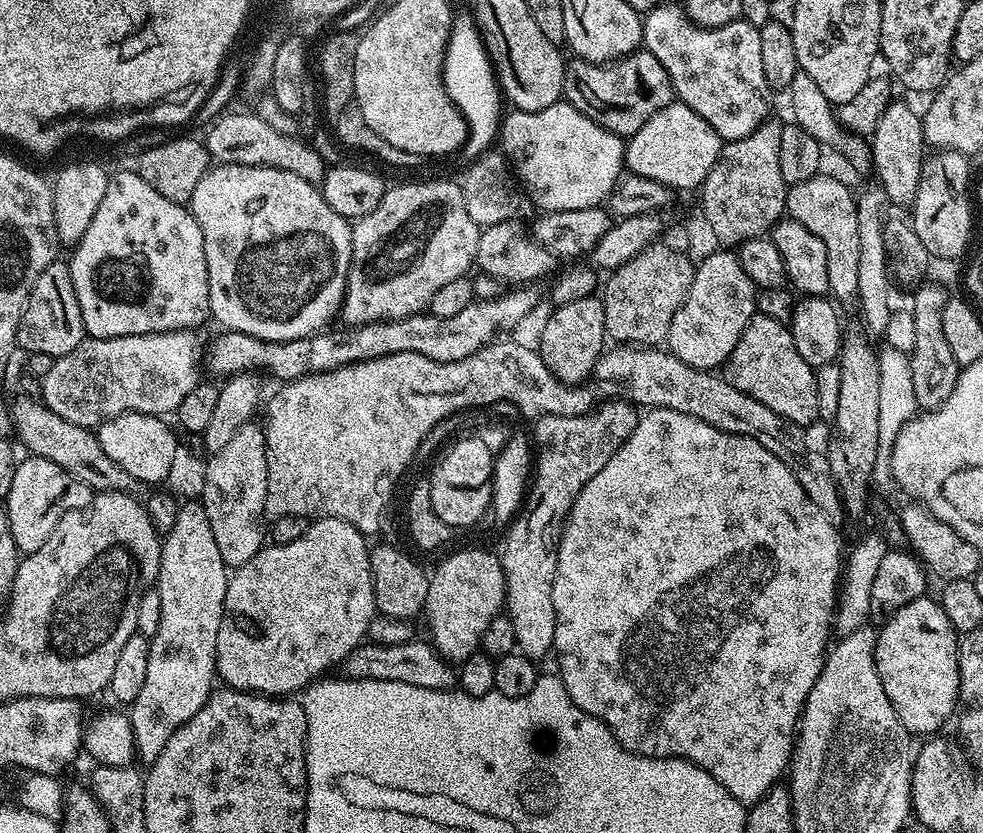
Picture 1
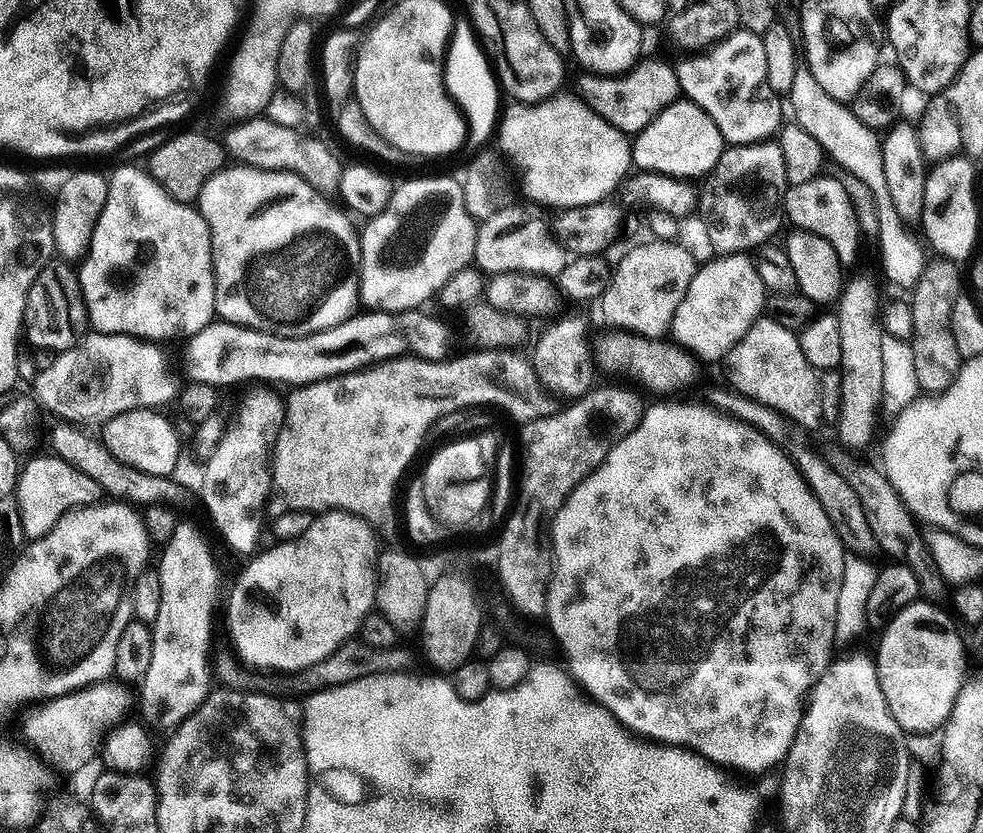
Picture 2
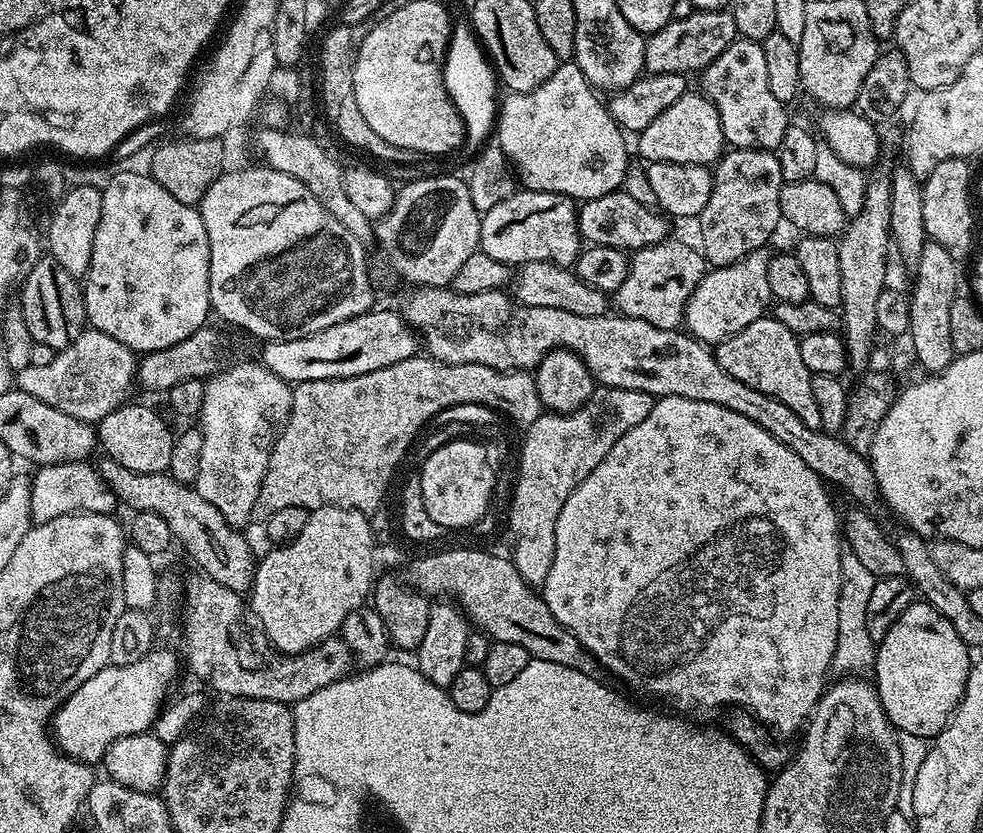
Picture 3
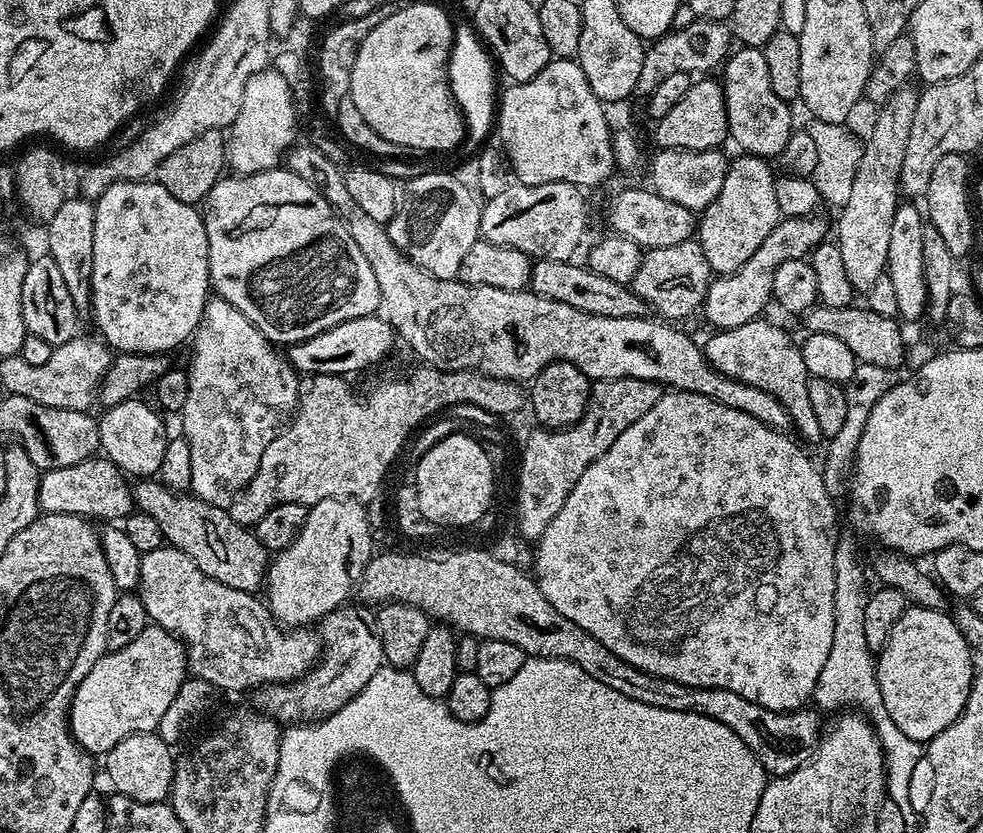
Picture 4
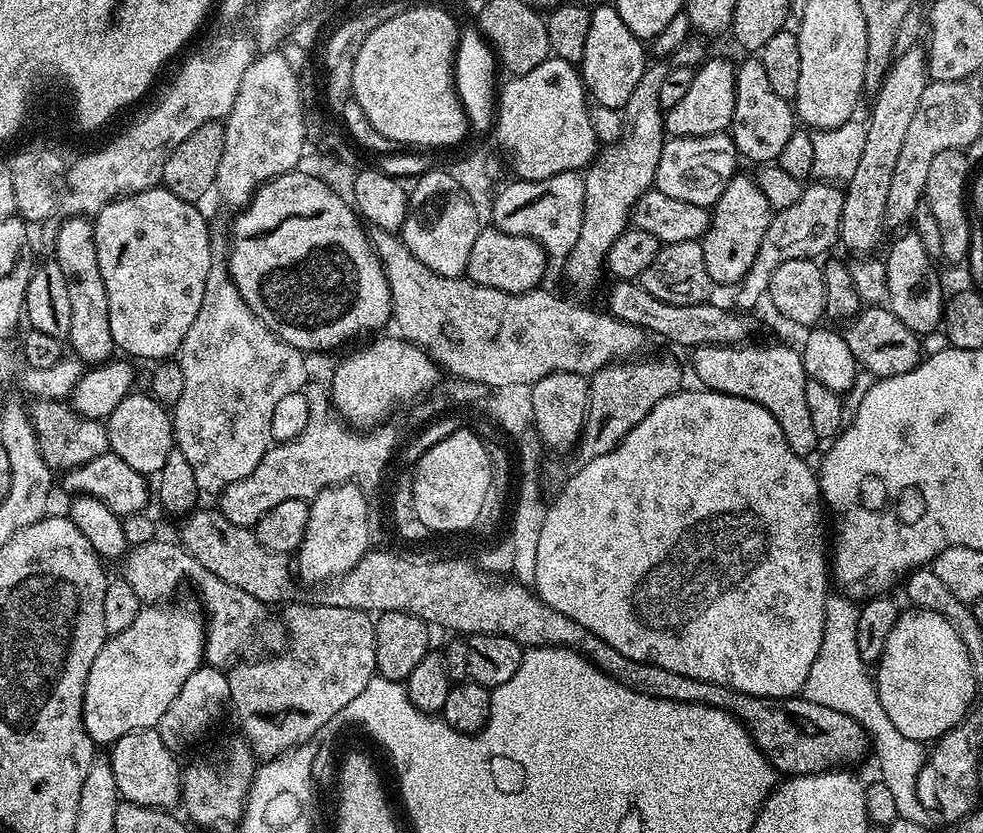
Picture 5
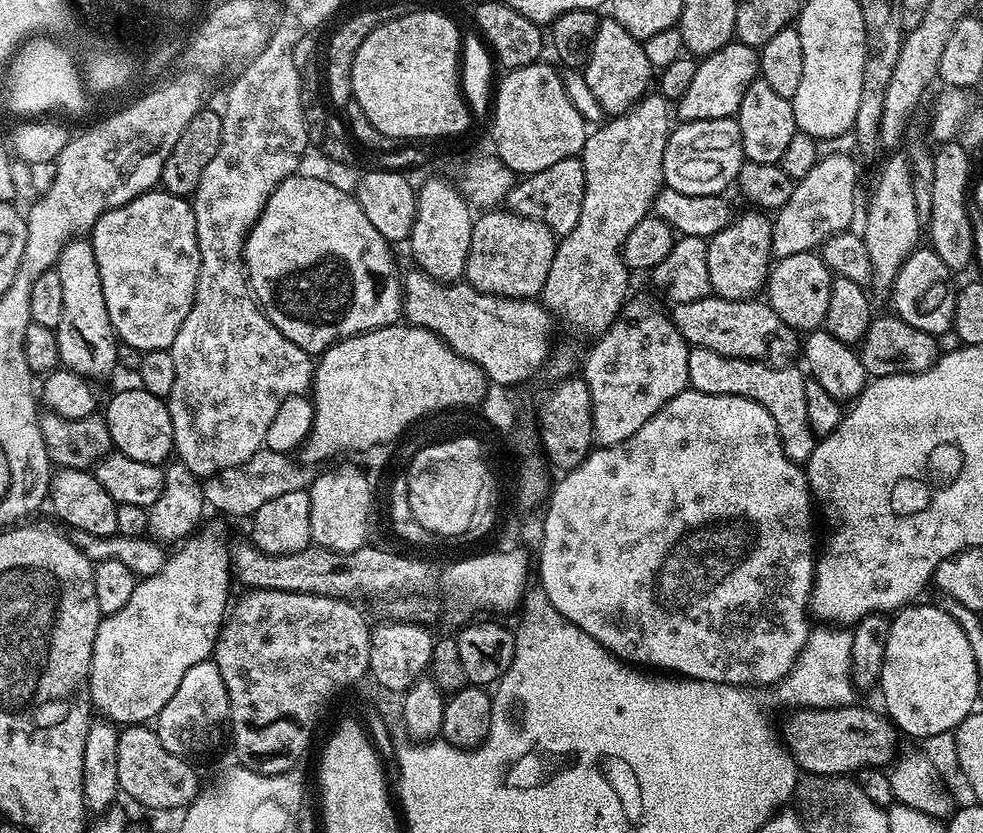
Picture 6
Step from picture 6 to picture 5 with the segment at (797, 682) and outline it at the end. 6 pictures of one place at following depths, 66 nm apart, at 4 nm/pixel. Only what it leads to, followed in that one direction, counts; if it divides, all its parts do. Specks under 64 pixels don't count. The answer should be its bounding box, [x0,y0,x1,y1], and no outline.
[802,594,890,733]

